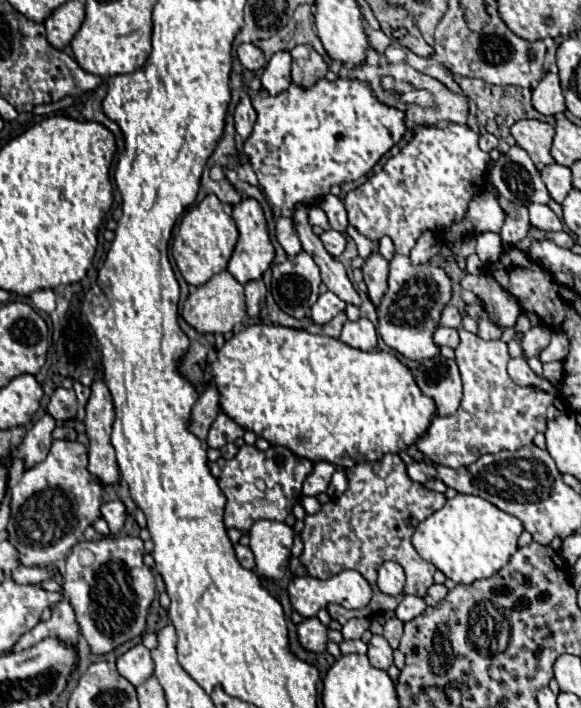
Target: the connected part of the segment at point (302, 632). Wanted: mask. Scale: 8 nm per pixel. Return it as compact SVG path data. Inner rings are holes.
M307 618L297 624L299 644L309 652L325 652L327 646L327 628L317 618Z

